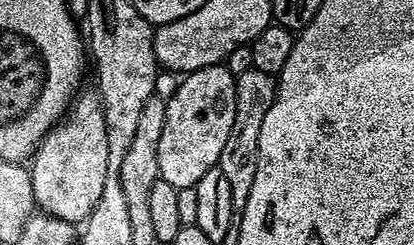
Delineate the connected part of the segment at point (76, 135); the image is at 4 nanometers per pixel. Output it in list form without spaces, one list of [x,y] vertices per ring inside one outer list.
[[[79,92],[75,96],[62,120],[57,121],[46,132],[46,137],[34,150],[28,168],[32,179],[34,204],[41,212],[50,213],[56,219],[75,223],[85,222],[96,207],[96,203],[100,203],[100,194],[104,191],[104,179],[108,175],[108,131],[104,127],[102,98],[97,92]]]

